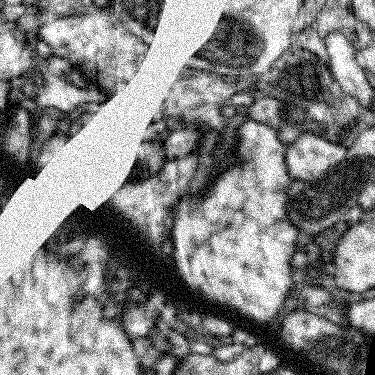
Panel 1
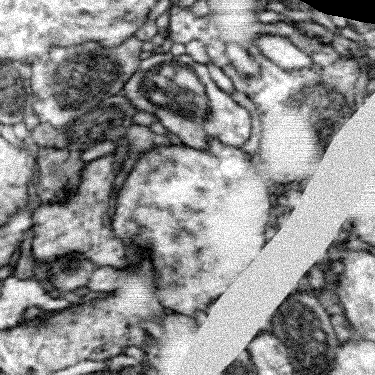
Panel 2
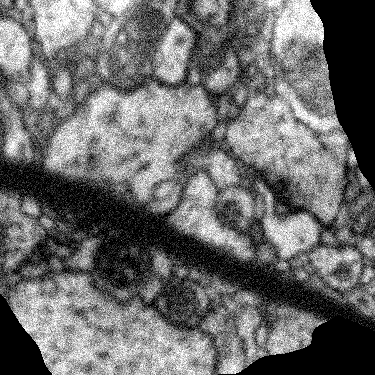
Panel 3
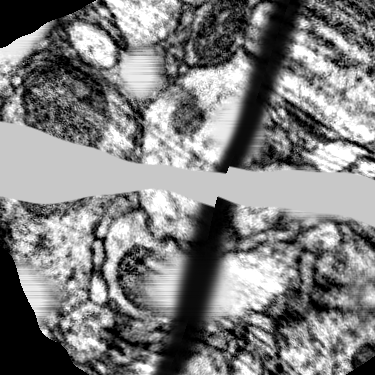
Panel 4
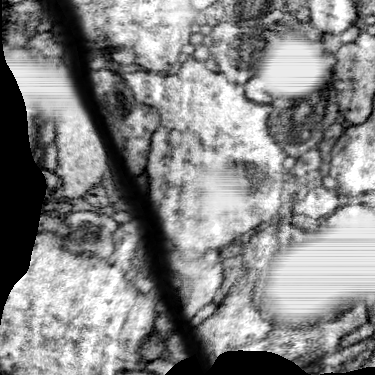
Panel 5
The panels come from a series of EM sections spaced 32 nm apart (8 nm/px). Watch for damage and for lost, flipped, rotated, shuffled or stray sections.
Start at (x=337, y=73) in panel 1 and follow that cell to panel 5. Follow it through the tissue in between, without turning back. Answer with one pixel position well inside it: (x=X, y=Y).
(x=332, y=15)

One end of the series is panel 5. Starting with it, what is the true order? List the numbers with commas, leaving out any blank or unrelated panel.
5, 4, 3, 2, 1

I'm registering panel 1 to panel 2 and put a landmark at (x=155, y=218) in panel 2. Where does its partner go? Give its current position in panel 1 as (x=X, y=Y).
(x=204, y=227)

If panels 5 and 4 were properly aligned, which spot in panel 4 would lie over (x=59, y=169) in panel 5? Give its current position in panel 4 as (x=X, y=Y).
(x=256, y=304)

